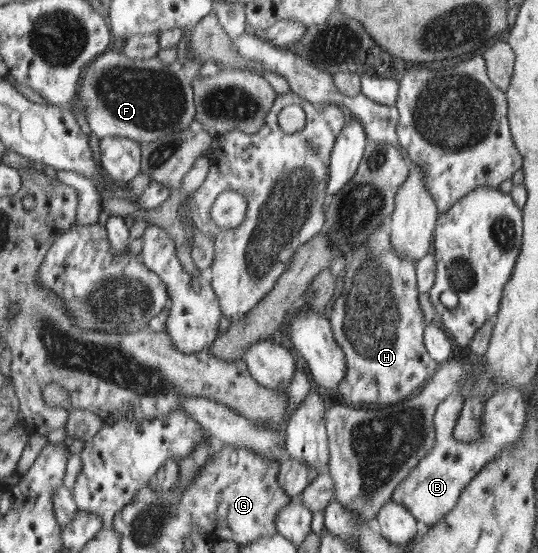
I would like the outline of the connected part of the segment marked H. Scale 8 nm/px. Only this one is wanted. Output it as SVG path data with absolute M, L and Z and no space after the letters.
M382 223L362 247L347 255L342 291L331 303L329 321L346 356L346 377L336 392L340 403L355 408L404 401L418 394L440 367L425 346L416 261L402 259L392 249L389 231L387 223Z

